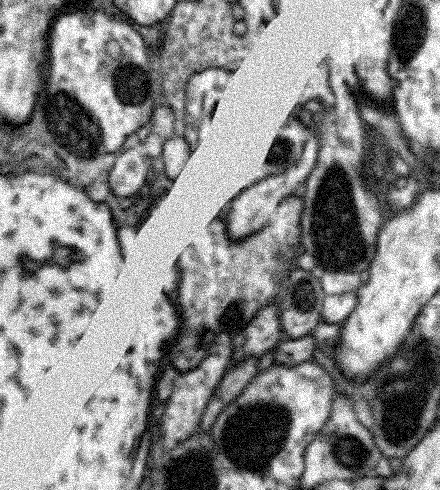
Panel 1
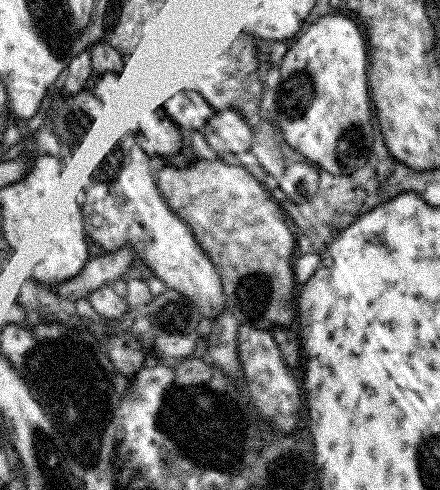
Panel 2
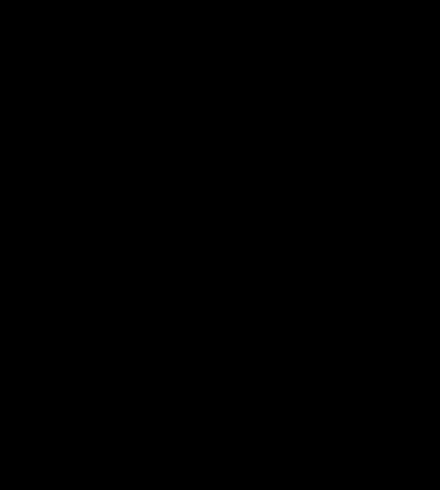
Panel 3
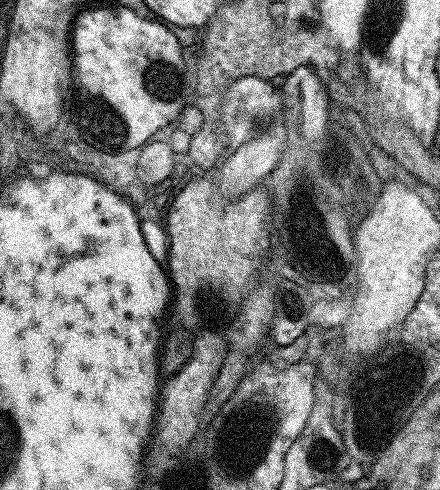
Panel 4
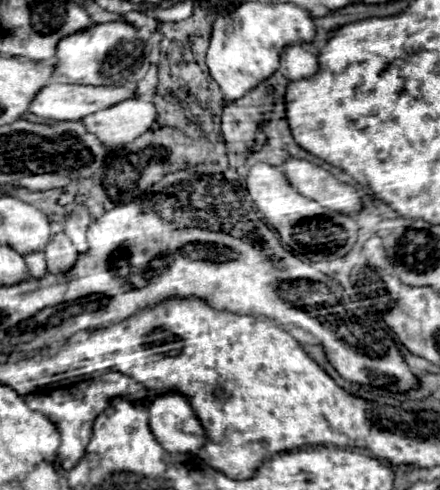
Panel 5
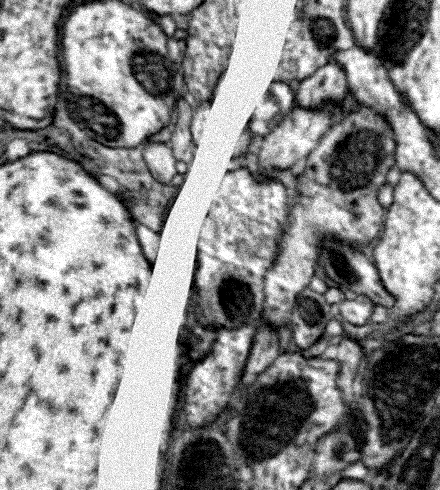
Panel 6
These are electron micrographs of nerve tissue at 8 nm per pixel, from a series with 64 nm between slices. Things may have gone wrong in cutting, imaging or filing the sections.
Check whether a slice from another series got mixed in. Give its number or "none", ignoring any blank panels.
5

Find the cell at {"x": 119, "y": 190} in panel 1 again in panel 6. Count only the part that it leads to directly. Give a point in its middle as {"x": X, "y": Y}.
{"x": 159, "y": 160}

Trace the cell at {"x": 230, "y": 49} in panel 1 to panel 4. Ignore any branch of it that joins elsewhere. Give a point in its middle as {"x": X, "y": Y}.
{"x": 241, "y": 42}

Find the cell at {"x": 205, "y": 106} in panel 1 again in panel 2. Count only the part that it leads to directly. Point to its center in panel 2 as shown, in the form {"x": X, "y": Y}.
{"x": 188, "y": 110}

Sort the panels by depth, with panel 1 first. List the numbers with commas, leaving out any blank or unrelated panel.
1, 4, 6, 2

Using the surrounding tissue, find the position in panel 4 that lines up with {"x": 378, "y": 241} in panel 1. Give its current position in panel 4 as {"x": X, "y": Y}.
{"x": 352, "y": 249}

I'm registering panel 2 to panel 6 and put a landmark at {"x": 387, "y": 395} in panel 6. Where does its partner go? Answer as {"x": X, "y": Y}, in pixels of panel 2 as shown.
{"x": 94, "y": 419}

